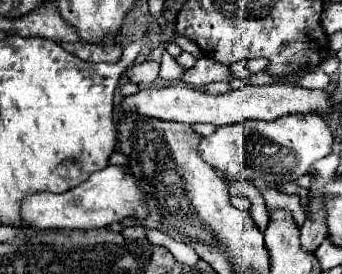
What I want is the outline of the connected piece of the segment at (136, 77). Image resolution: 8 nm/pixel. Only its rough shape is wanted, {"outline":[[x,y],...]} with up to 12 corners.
{"outline":[[135,63],[125,71],[135,85],[151,83],[159,75],[159,63]]}

